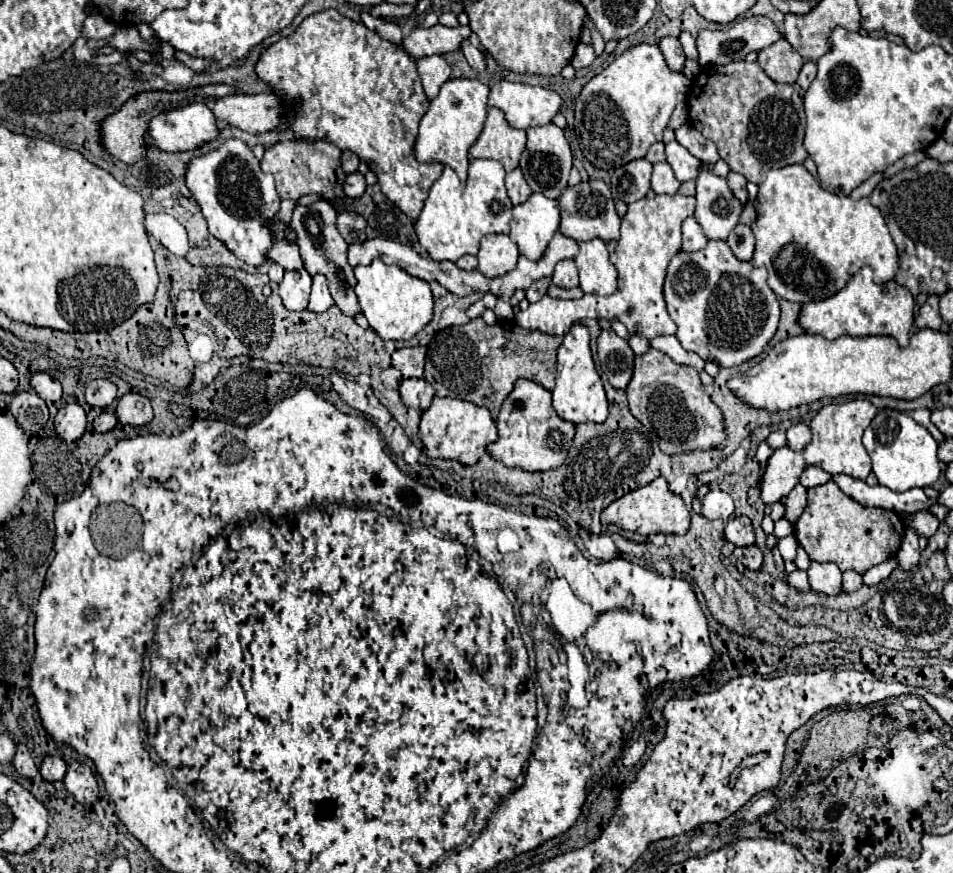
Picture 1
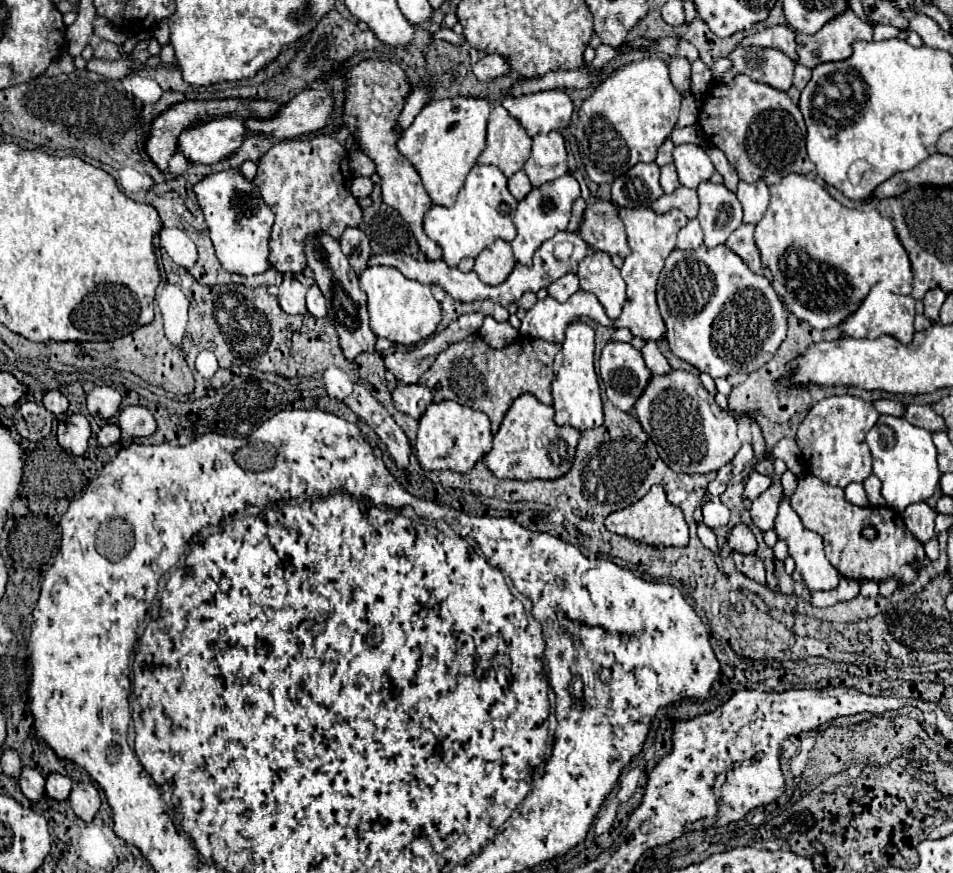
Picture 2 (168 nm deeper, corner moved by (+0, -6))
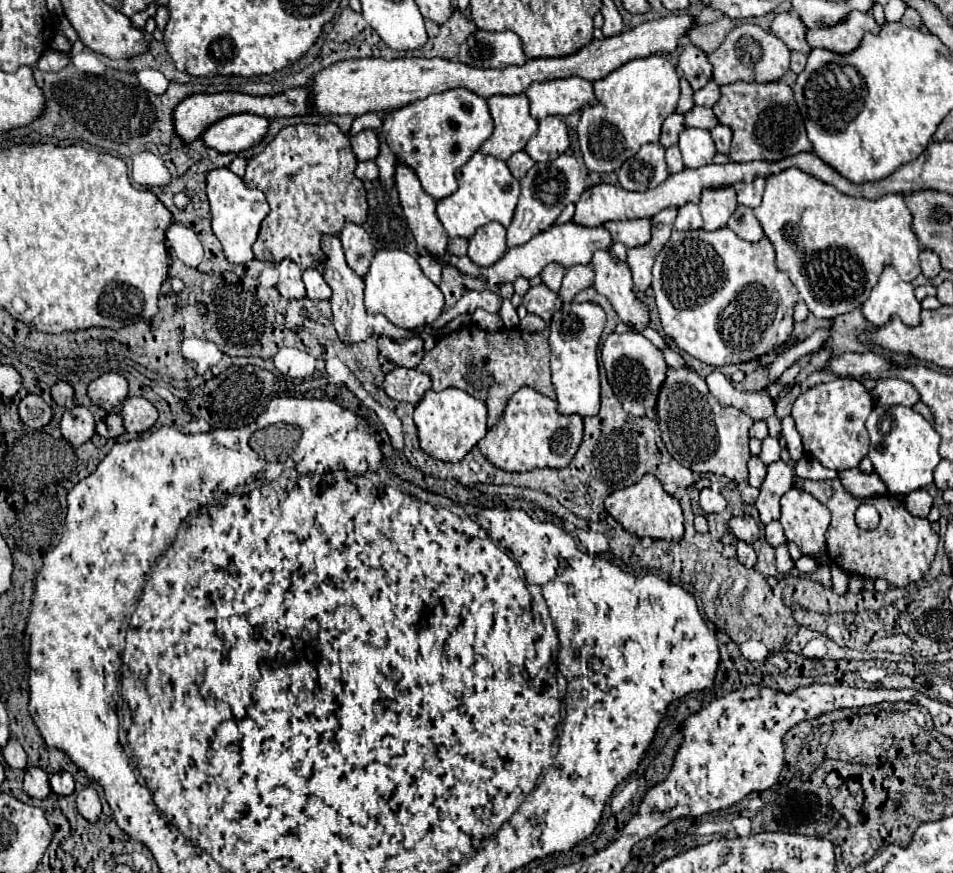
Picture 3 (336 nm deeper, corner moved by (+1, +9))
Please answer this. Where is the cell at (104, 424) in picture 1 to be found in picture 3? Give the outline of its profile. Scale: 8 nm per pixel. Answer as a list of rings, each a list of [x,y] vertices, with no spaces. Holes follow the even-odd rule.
[[[109,413],[103,421],[97,423],[97,433],[101,437],[119,437],[125,433],[125,427],[123,427],[123,419],[121,415],[115,415],[115,413]]]

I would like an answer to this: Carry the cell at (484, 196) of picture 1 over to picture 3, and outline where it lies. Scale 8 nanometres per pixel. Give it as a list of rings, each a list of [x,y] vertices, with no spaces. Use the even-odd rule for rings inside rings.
[[[477,151],[469,159],[469,163],[457,169],[457,181],[459,181],[459,189],[437,203],[437,217],[443,223],[449,237],[469,239],[475,233],[475,229],[491,221],[509,227],[519,197],[519,181],[511,175],[505,161]]]

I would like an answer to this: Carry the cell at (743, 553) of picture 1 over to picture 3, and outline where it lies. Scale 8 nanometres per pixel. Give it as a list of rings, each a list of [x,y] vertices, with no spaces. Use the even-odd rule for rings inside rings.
[[[737,541],[737,559],[739,559],[741,565],[745,565],[745,567],[753,567],[755,561],[757,561],[757,555],[755,555],[755,551],[753,551],[747,543]]]

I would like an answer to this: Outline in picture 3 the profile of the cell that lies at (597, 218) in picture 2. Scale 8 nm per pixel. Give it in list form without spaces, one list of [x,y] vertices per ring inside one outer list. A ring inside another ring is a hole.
[[[633,219],[633,221],[617,221],[605,223],[613,241],[623,243],[625,247],[641,247],[651,239],[651,219]]]

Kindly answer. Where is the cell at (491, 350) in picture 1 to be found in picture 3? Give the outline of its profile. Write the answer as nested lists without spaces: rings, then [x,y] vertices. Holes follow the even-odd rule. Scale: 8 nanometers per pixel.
[[[461,327],[437,341],[437,345],[425,353],[417,369],[431,377],[433,391],[457,387],[471,397],[485,401],[489,409],[487,427],[491,429],[503,415],[509,397],[521,387],[533,387],[535,391],[555,399],[549,371],[549,329],[541,333],[527,333],[523,329],[501,329],[487,333],[483,329]]]

